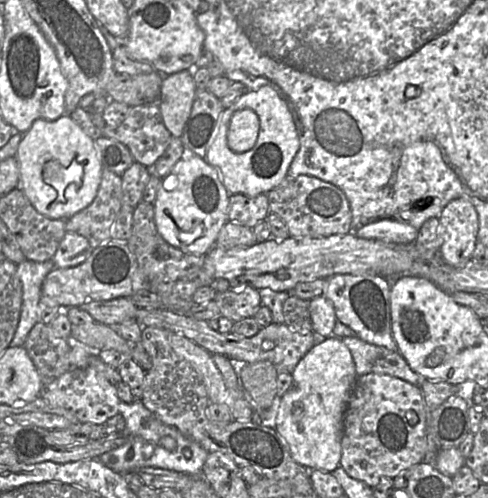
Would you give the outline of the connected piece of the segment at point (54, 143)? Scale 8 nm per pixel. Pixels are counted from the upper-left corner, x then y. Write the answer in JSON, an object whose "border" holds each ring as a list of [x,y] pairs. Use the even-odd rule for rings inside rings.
{"border":[[[69,115],[57,120],[36,119],[21,140],[16,155],[20,186],[41,214],[67,220],[95,199],[102,178],[102,164],[95,145]]]}

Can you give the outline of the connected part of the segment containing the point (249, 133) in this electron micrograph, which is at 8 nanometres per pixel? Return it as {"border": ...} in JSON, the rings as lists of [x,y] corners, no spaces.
{"border":[[[244,108],[233,113],[227,132],[227,144],[233,152],[243,153],[252,149],[258,134],[259,118],[253,110]]]}

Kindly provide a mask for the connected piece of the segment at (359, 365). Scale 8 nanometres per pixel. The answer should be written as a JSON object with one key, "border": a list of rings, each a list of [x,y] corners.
{"border":[[[357,336],[340,338],[349,348],[358,376],[376,373],[386,374],[415,385],[421,389],[421,377],[406,362],[398,350],[367,343]]]}

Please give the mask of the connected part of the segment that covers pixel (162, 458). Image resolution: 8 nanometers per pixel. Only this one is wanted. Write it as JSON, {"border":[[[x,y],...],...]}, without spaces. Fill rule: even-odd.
{"border":[[[135,399],[131,403],[121,401],[118,409],[126,421],[124,433],[127,434],[128,440],[122,445],[103,453],[98,458],[103,464],[121,474],[138,471],[144,467],[157,467],[189,476],[202,476],[202,469],[208,452],[198,442],[185,436],[176,427],[163,423],[145,407],[140,399]],[[164,436],[171,436],[176,440],[177,446],[175,449],[168,450],[160,445],[160,440]]]}

